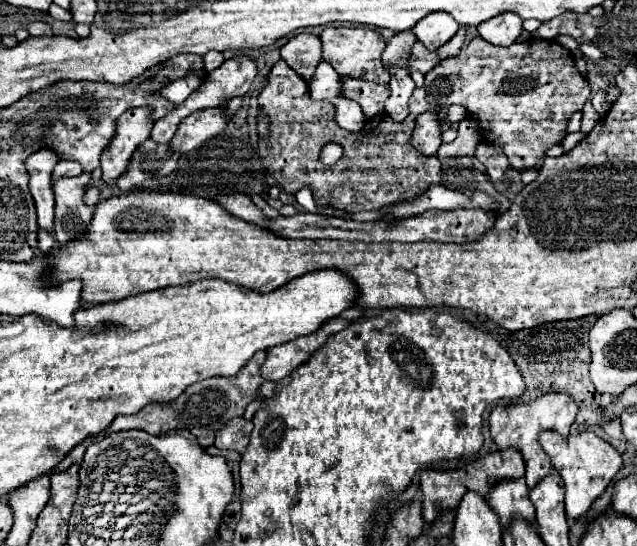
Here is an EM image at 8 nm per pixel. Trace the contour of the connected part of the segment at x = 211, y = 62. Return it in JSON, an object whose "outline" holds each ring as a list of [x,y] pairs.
{"outline":[[[211,50],[211,52],[207,52],[205,56],[203,56],[203,60],[205,60],[205,70],[207,72],[211,72],[211,70],[215,70],[225,58],[223,58],[223,54],[221,52],[215,52],[215,50]]]}

